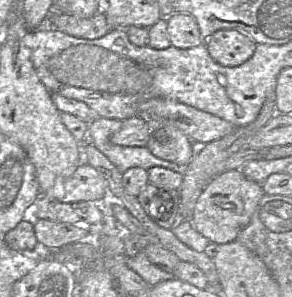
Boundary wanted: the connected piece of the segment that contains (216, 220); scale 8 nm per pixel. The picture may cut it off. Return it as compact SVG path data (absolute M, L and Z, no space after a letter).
M240 169L224 171L204 189L190 220L196 231L210 242L222 245L235 241L238 234L251 222L264 194L262 185L246 177Z

